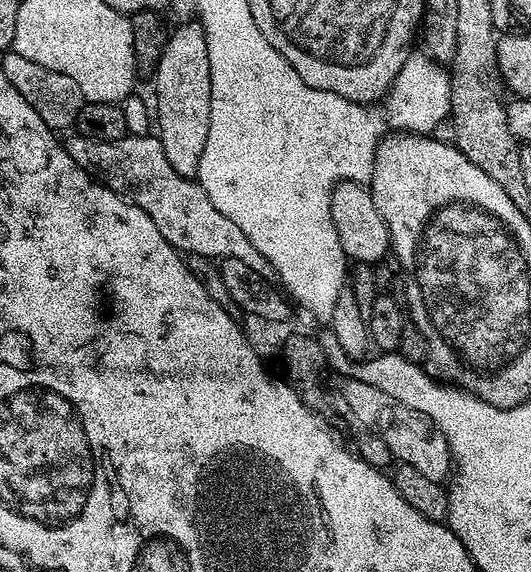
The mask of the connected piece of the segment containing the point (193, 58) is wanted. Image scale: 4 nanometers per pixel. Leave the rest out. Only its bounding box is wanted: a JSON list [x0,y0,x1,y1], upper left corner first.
[154,20,210,179]

